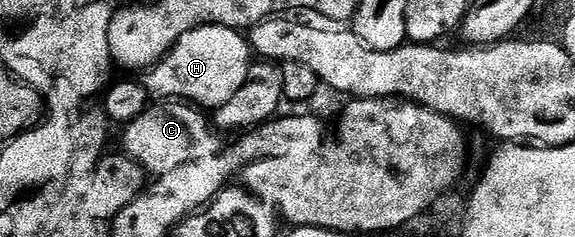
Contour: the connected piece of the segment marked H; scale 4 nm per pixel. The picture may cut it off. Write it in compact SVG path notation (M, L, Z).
M199 26L173 42L171 50L164 55L158 66L158 70L164 73L160 78L160 86L166 93L173 94L173 99L187 100L200 108L207 108L208 105L215 108L226 104L226 100L230 100L234 92L238 92L246 84L248 72L253 65L254 51L249 39L241 31L232 30L229 26Z

